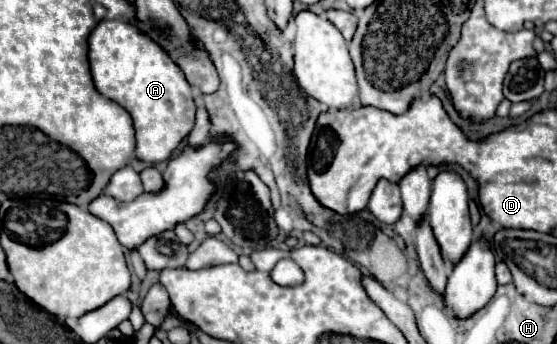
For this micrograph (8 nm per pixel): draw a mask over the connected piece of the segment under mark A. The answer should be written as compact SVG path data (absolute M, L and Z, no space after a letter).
M99 21L89 35L89 65L95 89L129 111L137 139L135 157L145 163L167 161L195 121L191 87L169 53L127 21Z

